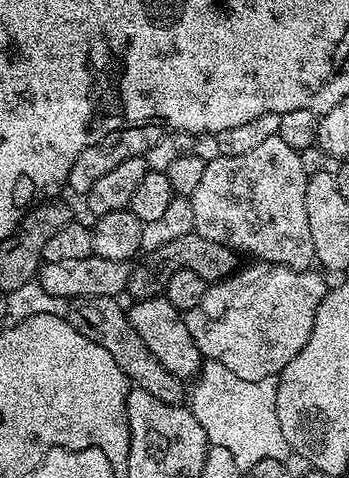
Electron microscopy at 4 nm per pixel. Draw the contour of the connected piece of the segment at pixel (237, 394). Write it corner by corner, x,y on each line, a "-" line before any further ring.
206,359
192,385
189,407
205,430
210,445
228,449
233,458
239,456
239,448
243,448
243,452
251,452
251,456
255,456
256,462
282,461
279,457
279,436
283,433
276,408
278,385
278,376
247,380
239,378
221,362

